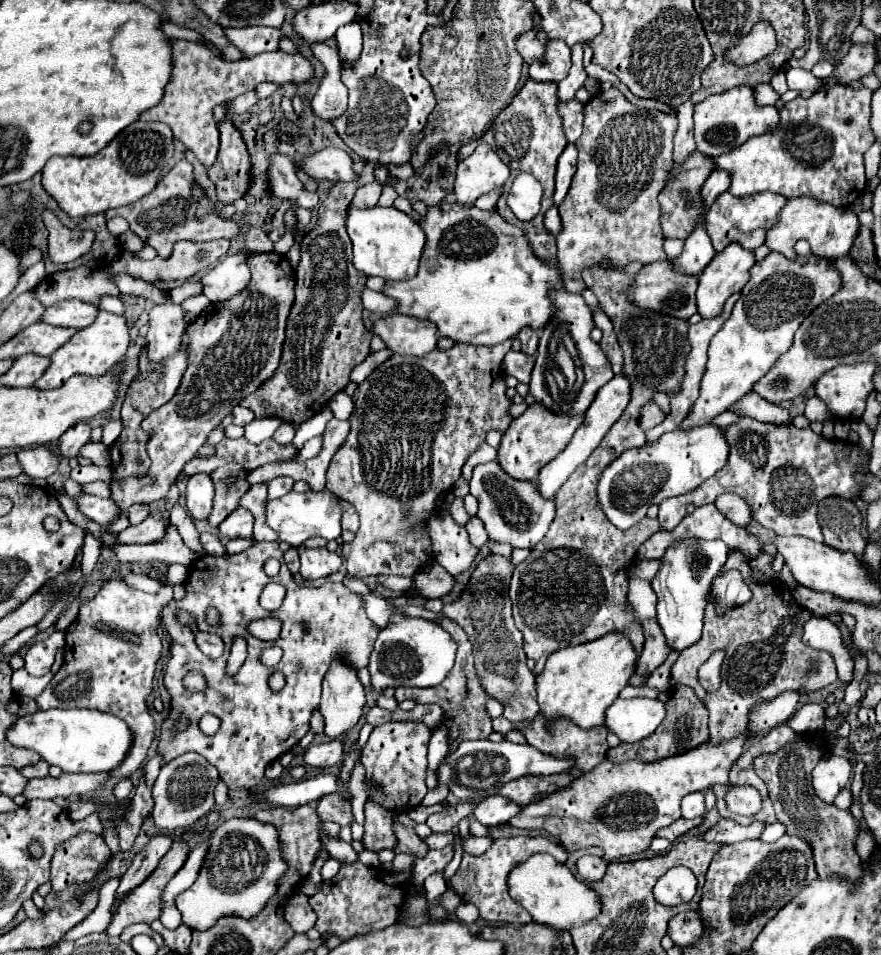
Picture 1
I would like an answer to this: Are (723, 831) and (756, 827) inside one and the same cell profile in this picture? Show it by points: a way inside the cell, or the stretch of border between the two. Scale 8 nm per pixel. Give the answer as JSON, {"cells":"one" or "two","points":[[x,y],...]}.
{"cells":"one","points":[[739,833]]}

